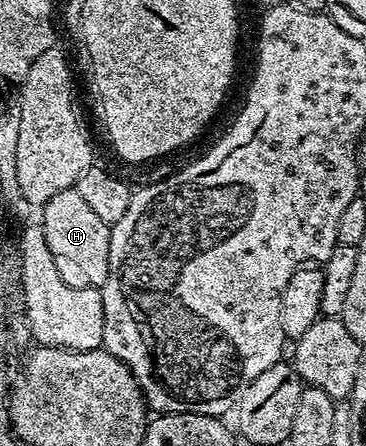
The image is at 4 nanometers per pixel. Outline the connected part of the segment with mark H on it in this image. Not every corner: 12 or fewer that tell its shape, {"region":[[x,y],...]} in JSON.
{"region":[[75,187],[38,222],[61,268],[83,286],[110,273],[110,224]]}

